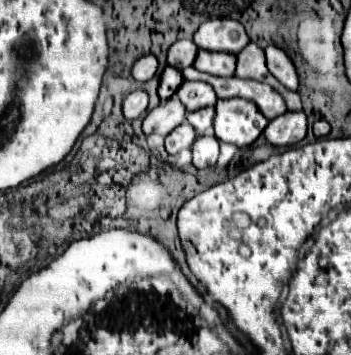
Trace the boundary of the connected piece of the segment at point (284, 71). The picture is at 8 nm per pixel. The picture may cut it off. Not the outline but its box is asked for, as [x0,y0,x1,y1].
[265,45,297,91]

